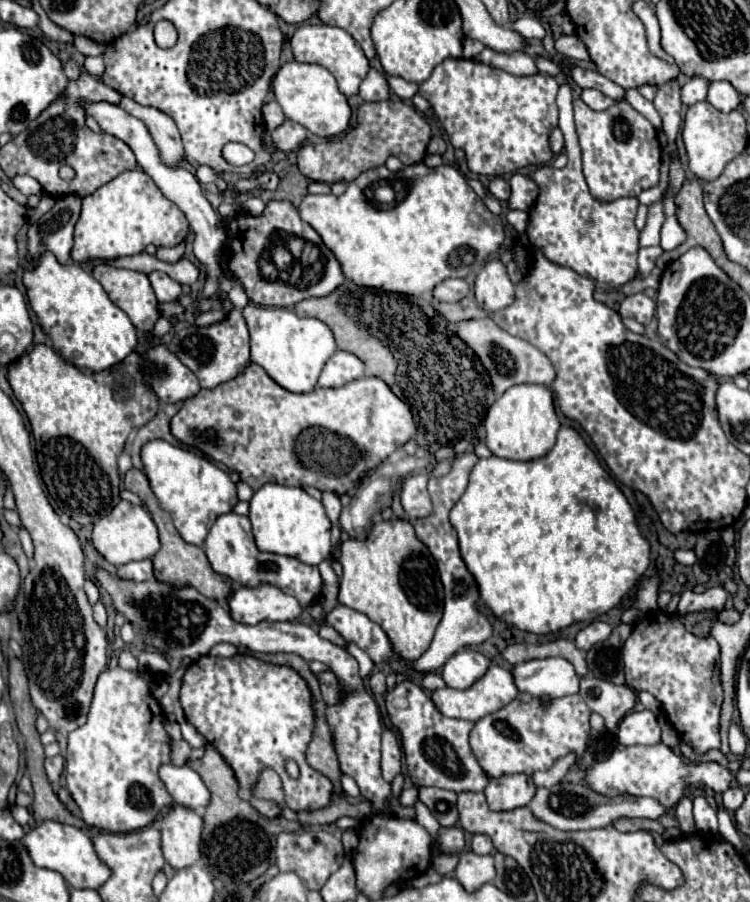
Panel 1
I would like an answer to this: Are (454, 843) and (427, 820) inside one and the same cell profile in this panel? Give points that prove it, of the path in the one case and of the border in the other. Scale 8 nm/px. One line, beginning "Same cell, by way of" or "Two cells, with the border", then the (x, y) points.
Two cells, with the border (436, 847), (436, 836), (439, 836), (439, 831), (442, 826)

